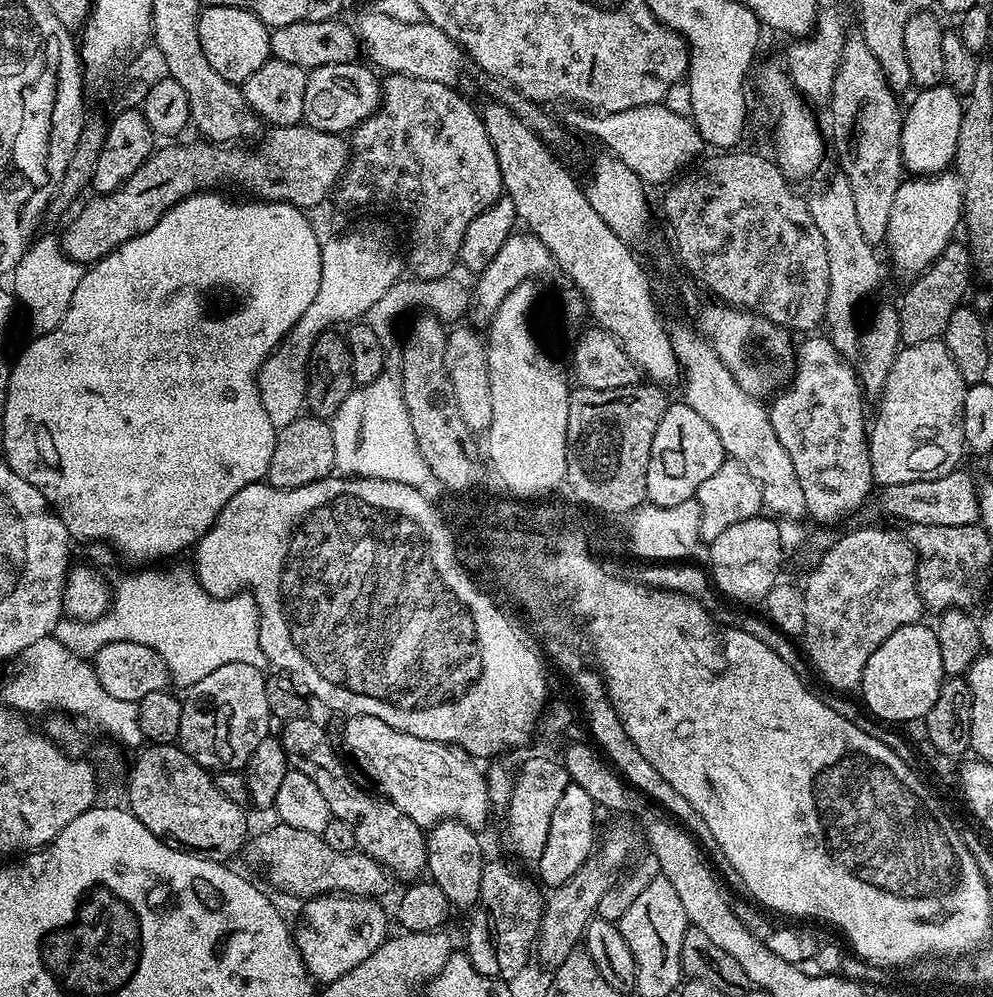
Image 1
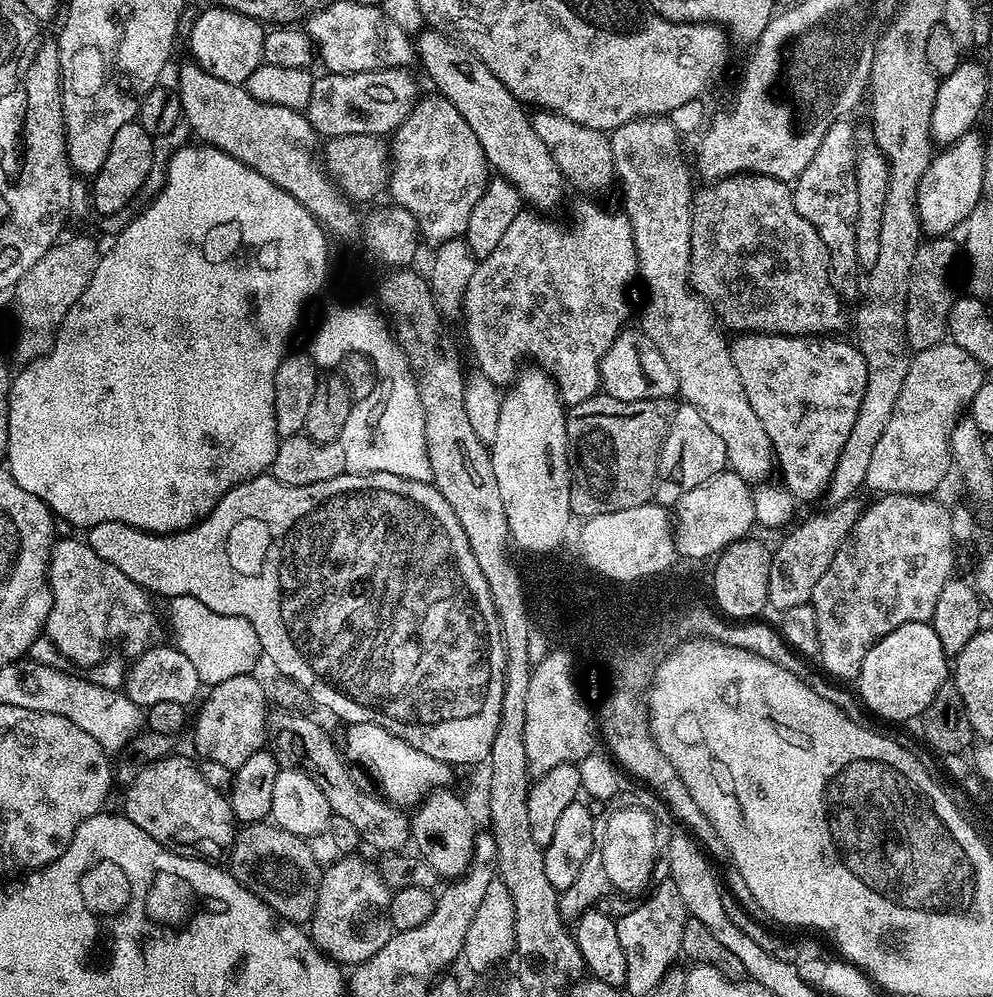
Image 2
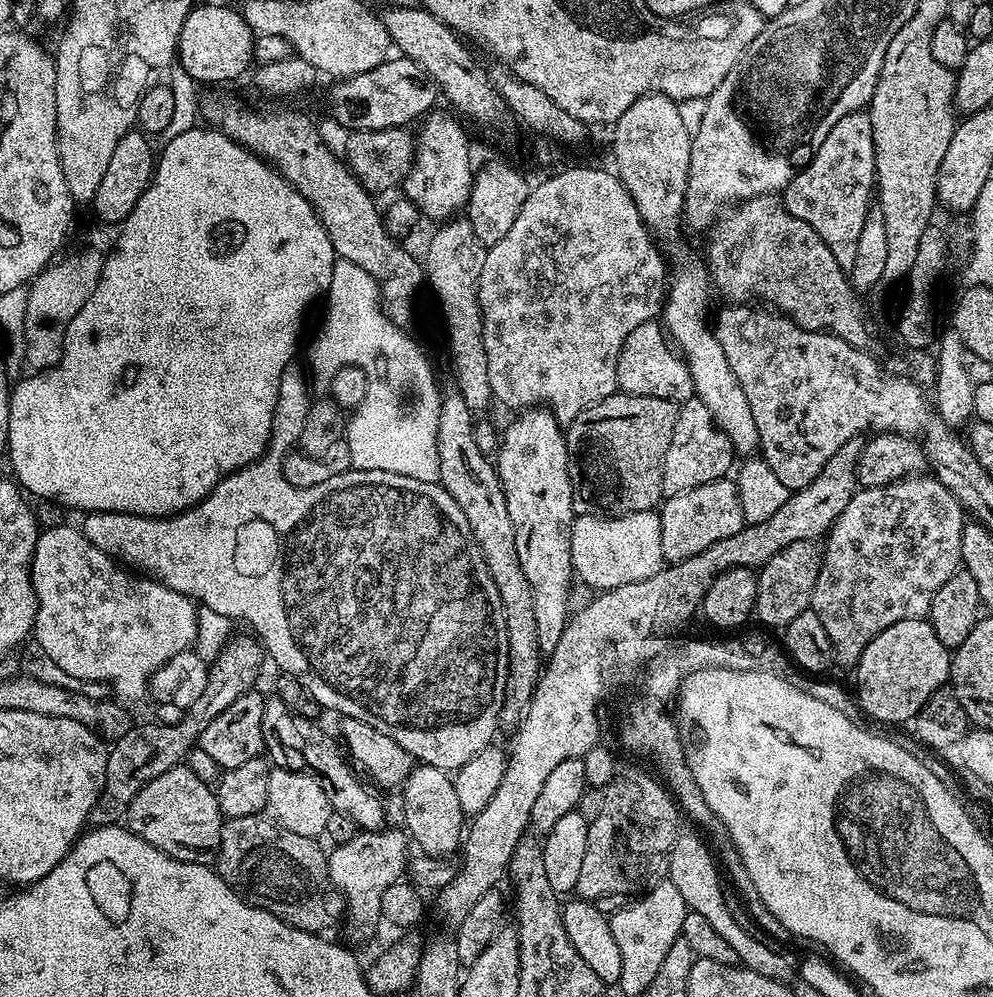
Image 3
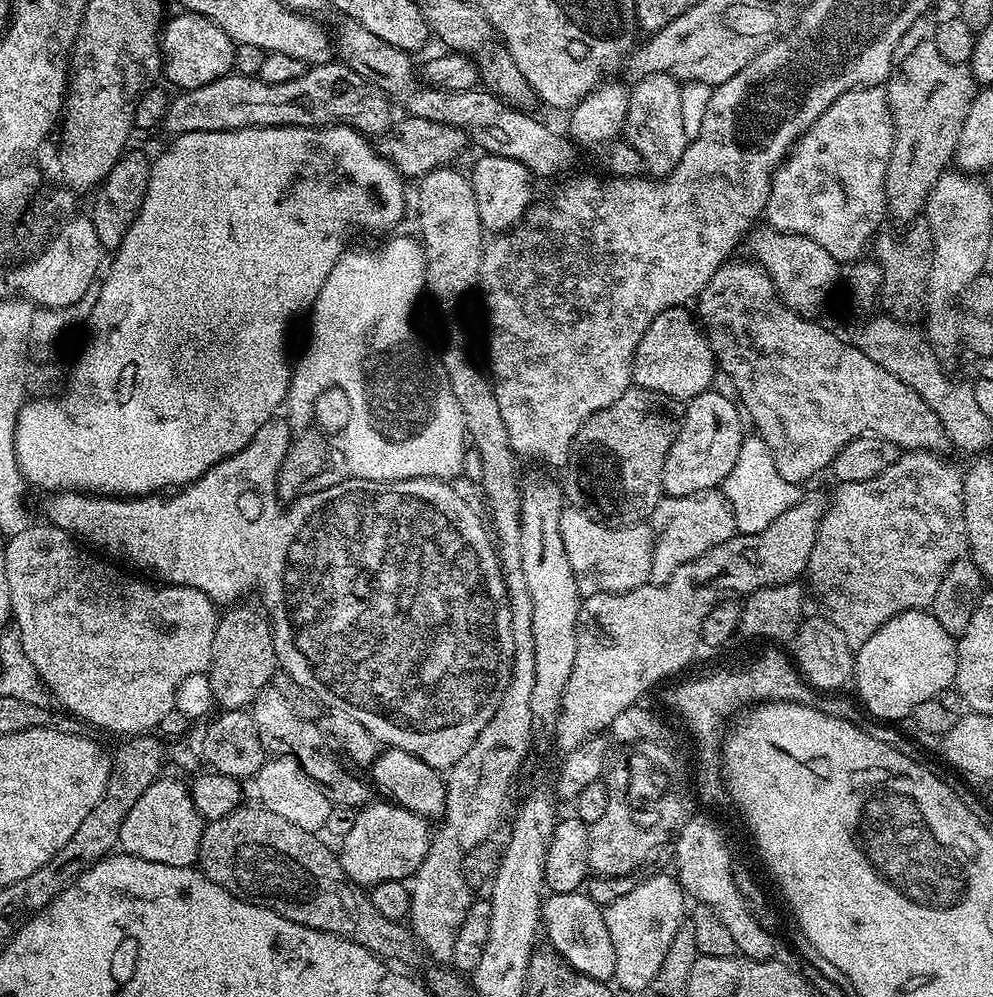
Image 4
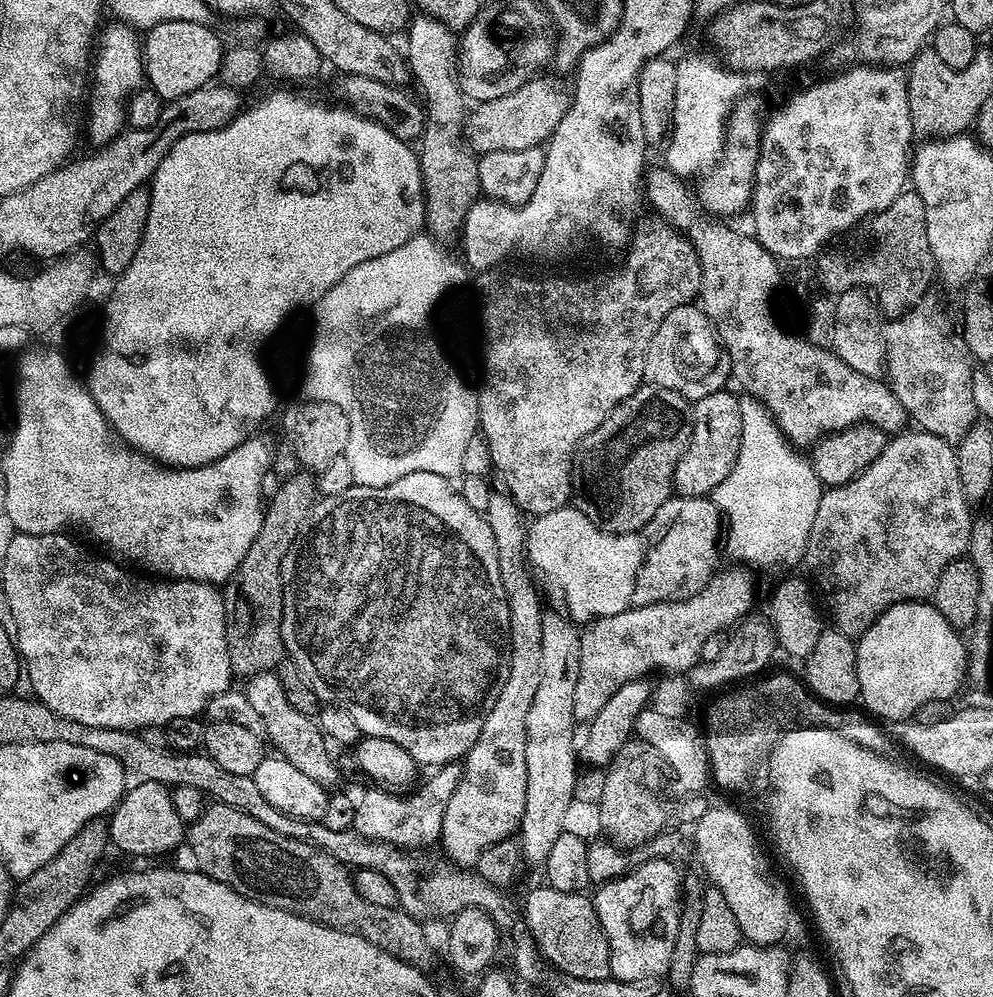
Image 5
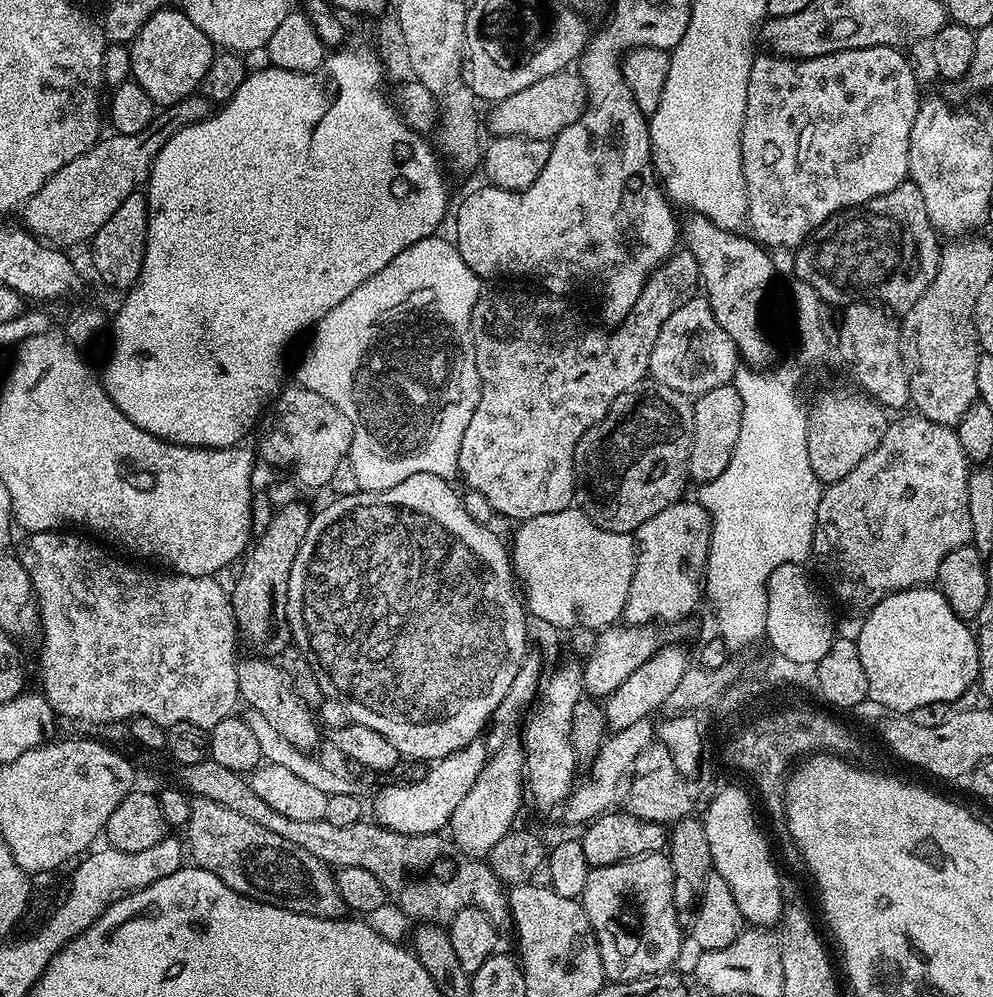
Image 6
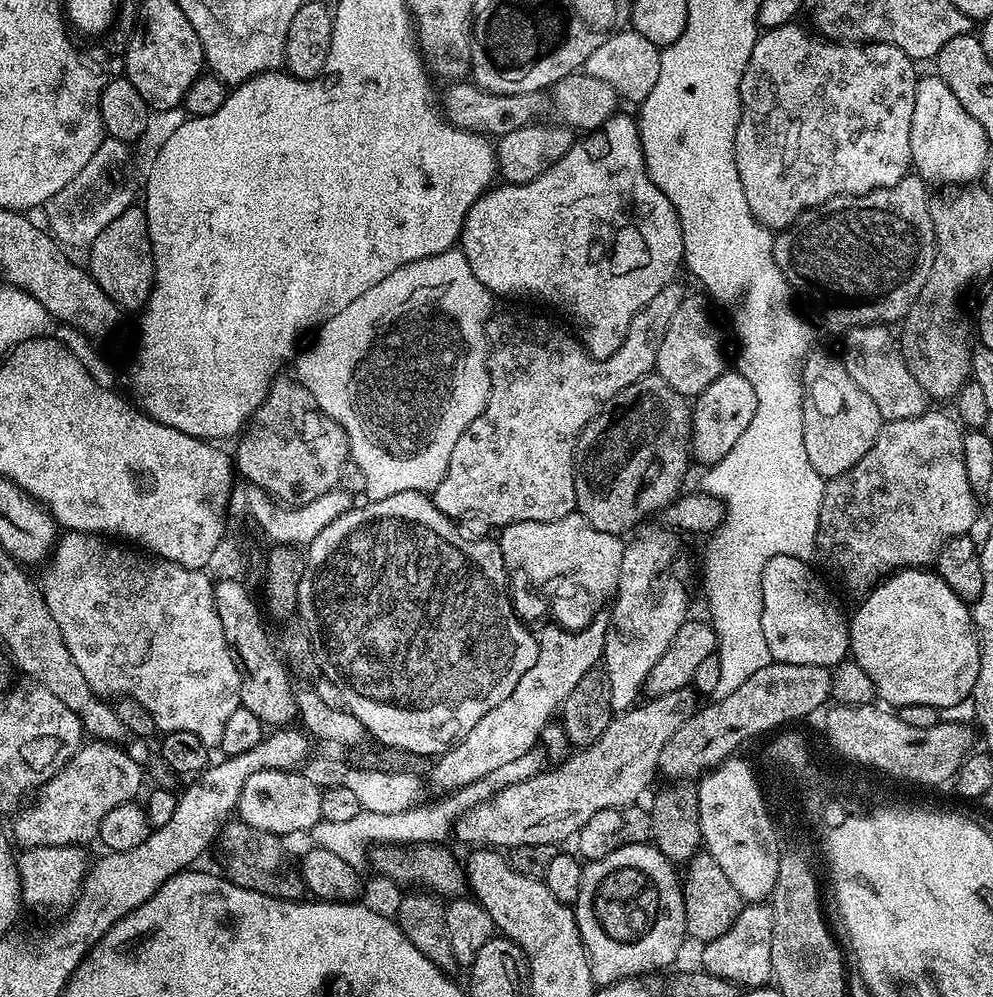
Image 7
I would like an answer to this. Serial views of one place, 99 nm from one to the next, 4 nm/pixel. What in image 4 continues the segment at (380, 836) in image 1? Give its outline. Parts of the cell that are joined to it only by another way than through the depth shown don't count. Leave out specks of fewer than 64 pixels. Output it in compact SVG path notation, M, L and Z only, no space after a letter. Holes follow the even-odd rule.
M271 686L264 688L254 698L250 711L254 726L258 726L258 738L262 738L265 753L272 756L293 756L302 766L302 770L306 770L306 774L310 774L310 778L314 778L314 782L323 788L332 805L359 810L369 803L369 785L364 785L354 773L347 772L340 765L341 757L328 748L327 744L321 743L316 729L309 727L309 722L297 719L293 708L286 703L286 697L279 690Z

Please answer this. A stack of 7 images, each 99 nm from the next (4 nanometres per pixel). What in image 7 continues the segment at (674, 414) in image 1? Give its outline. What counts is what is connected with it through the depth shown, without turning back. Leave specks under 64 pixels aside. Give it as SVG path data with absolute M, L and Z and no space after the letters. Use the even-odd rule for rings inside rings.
M739 370L723 372L706 390L702 390L695 397L692 408L692 442L691 455L703 466L717 464L726 454L730 454L734 442L742 438L746 426L750 426L754 418L754 410L758 410L758 394L754 386L744 377Z

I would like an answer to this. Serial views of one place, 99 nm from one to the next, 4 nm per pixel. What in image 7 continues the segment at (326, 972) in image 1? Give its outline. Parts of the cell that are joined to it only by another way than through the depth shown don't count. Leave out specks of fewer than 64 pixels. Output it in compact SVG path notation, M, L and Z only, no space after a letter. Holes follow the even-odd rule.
M604 610L597 611L588 621L588 625L579 630L558 626L560 628L544 628L538 632L538 658L534 666L530 666L530 670L526 670L526 674L518 678L518 686L514 686L514 691L503 702L498 702L494 710L488 711L473 726L470 734L466 734L466 738L452 745L433 763L431 775L436 776L437 782L442 787L448 788L444 790L455 790L472 782L478 782L479 779L486 778L486 774L493 773L495 769L500 769L506 763L517 761L522 754L538 744L542 730L561 711L561 704L574 686L581 681L584 674L601 663L604 655L604 639L610 623L609 613L602 611Z

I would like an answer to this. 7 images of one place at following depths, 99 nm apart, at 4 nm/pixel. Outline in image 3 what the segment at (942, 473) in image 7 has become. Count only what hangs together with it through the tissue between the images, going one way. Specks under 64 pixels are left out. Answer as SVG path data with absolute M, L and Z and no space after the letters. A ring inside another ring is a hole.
M932 474L907 476L904 480L896 480L886 486L860 488L854 494L854 498L850 498L850 506L846 506L846 510L842 510L842 514L832 523L832 530L827 535L828 546L826 544L822 550L820 573L818 582L814 586L811 607L811 611L818 614L822 626L826 626L826 634L830 634L832 654L837 665L854 666L857 664L860 655L866 650L866 646L870 646L870 642L874 642L874 638L878 638L878 634L882 634L882 630L903 620L922 620L927 617L930 606L934 602L934 594L938 594L938 590L942 590L942 582L949 580L961 567L960 551L962 550L962 529L964 529L965 523L966 513L954 498L954 494Z

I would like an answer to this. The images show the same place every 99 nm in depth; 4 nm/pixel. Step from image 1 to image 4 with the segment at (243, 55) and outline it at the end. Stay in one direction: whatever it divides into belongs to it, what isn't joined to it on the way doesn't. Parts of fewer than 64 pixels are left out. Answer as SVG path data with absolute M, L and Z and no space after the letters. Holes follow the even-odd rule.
M181 11L172 21L163 25L160 33L160 58L162 61L163 79L168 79L176 90L206 86L206 82L214 82L218 78L229 75L236 62L236 44L210 18L200 16L197 12Z

